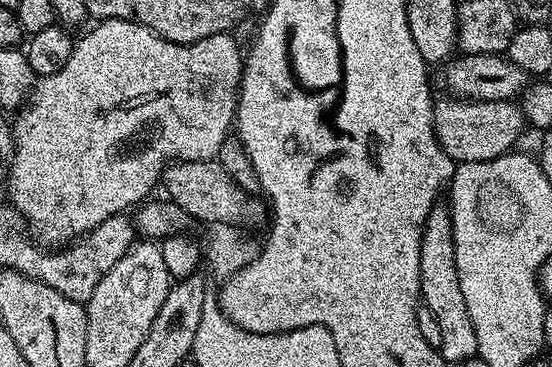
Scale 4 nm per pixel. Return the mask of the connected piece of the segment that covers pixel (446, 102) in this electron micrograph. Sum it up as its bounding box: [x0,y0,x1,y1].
[432,97,526,163]

